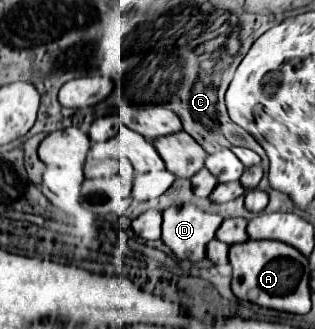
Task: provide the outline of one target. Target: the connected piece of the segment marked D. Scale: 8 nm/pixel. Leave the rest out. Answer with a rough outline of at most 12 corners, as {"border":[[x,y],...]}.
{"border":[[194,204],[164,210],[162,240],[200,262],[222,216]]}

